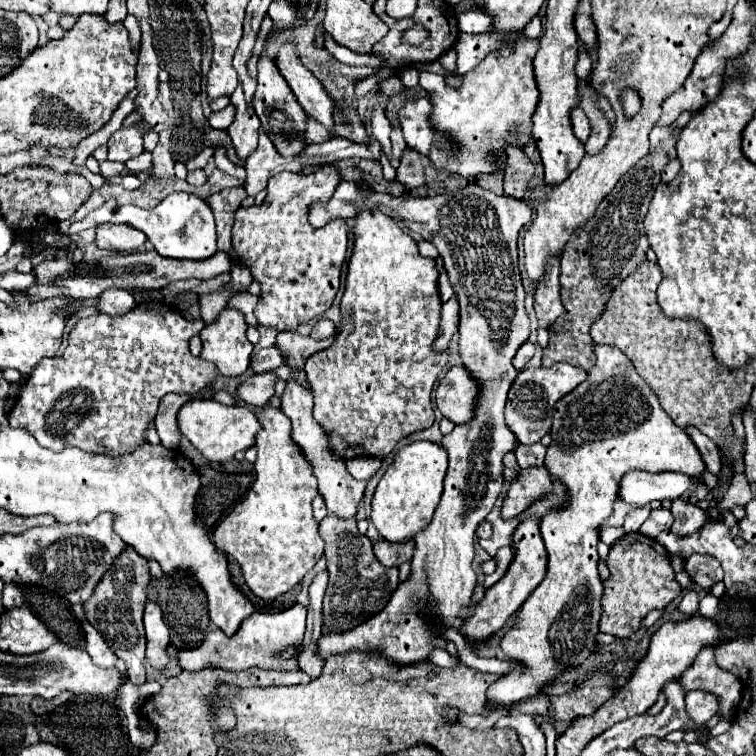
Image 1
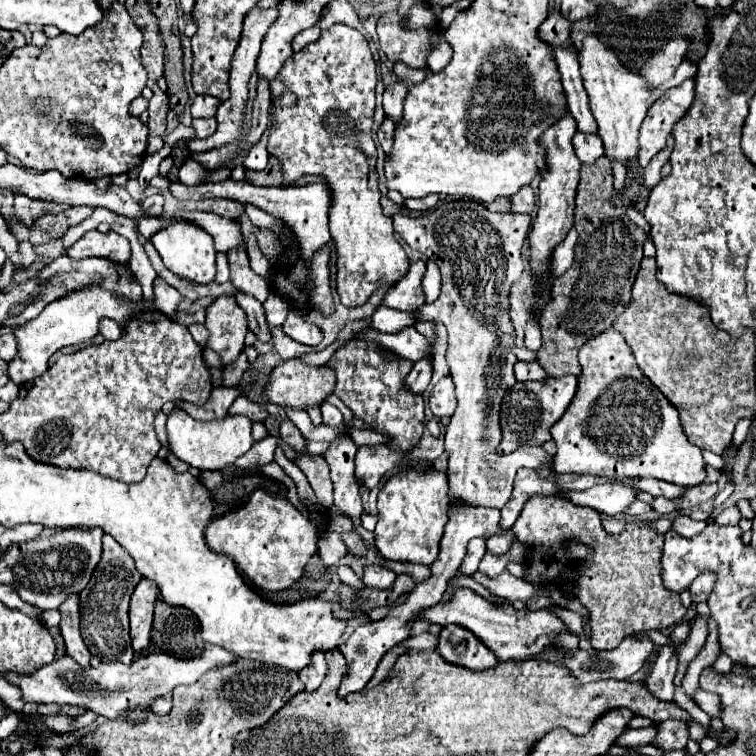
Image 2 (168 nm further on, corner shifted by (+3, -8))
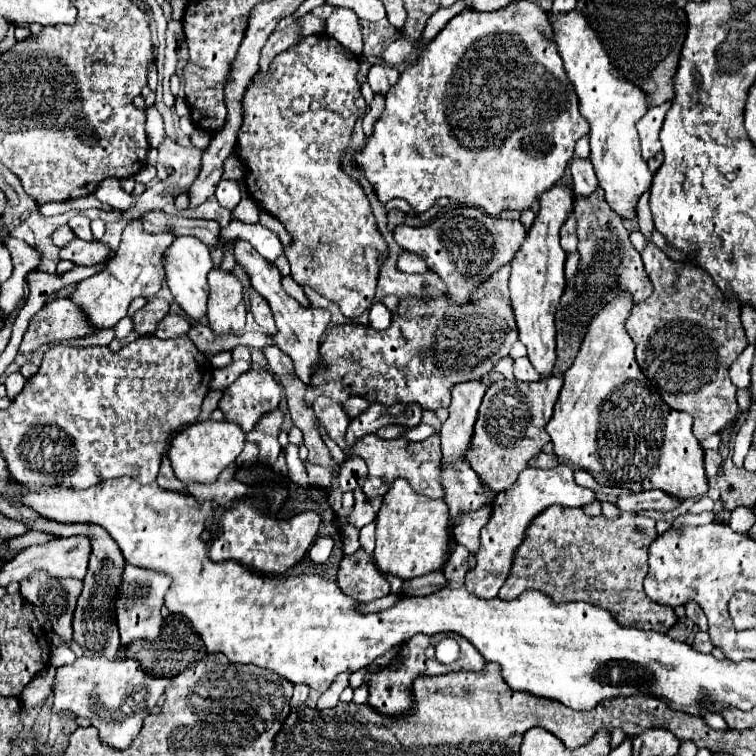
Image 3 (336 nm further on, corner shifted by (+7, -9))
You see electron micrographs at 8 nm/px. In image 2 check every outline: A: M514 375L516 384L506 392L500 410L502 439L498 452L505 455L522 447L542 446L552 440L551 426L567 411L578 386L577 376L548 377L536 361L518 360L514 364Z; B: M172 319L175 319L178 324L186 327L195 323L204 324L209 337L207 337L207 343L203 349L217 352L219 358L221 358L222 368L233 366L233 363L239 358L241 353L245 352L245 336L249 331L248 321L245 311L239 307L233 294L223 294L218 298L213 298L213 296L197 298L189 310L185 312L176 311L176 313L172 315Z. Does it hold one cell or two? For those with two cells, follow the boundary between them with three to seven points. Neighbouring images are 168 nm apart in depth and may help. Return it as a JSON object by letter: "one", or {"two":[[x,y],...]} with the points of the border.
{"A":{"two":[[547,377],[538,380],[516,382]]},"B":{"two":[[216,299],[206,308],[204,323]]}}

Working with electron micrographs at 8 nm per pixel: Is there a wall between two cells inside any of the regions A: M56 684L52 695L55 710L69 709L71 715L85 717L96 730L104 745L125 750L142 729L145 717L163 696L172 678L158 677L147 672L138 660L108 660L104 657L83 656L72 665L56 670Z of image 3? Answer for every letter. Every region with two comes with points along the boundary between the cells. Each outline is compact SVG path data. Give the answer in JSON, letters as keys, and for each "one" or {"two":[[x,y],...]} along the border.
{"A":"one"}

